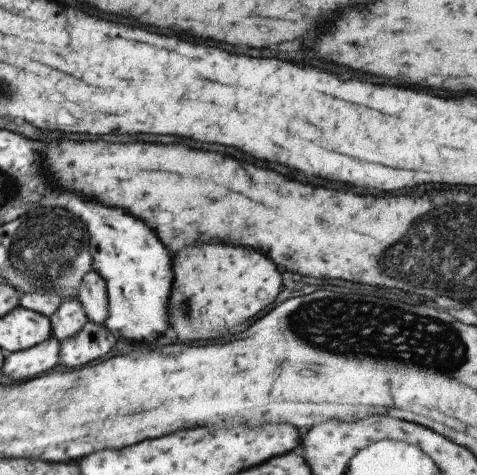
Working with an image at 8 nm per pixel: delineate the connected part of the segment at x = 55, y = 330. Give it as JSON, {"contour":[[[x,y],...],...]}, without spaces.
{"contour":[[[61,296],[61,303],[51,317],[51,334],[58,340],[74,336],[91,322],[82,303],[76,296]]]}

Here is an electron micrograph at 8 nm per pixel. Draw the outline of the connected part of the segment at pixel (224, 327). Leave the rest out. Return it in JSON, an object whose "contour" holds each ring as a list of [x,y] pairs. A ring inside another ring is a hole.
{"contour":[[[216,242],[184,248],[174,258],[174,284],[168,306],[170,326],[178,332],[180,340],[234,336],[248,330],[260,312],[272,308],[280,292],[280,272],[262,252]]]}

